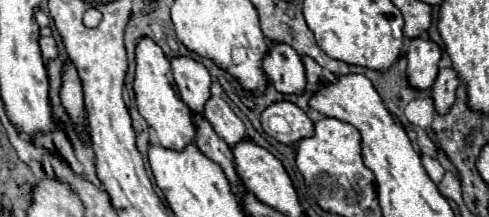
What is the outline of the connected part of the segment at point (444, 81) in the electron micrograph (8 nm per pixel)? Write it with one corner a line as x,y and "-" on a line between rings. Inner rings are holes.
445,68
439,72
439,76
431,88
431,98
435,102
437,114
447,114
447,110
453,106
457,86
459,86
459,78
453,68

